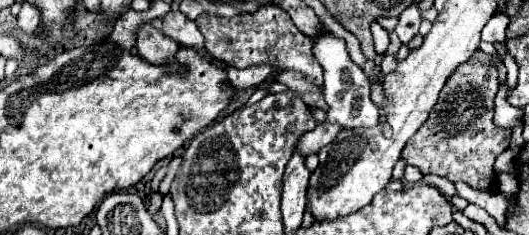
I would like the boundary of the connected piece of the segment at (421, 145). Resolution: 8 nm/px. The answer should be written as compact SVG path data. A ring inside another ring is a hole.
M478 49L466 63L462 63L450 75L428 119L406 143L402 159L408 165L418 167L424 175L436 173L448 177L452 183L464 181L466 185L478 191L496 191L494 161L510 147L512 135L510 129L498 129L492 123L496 93L498 71L494 59Z

